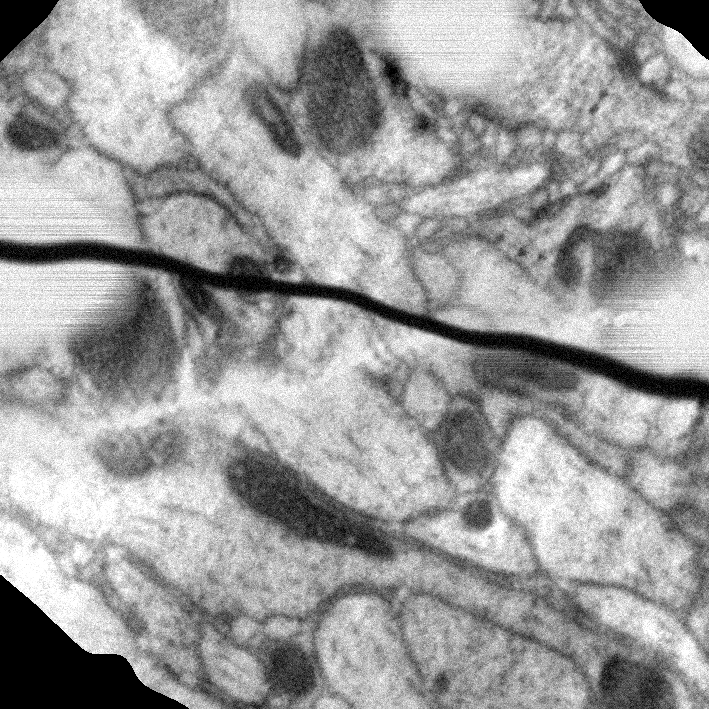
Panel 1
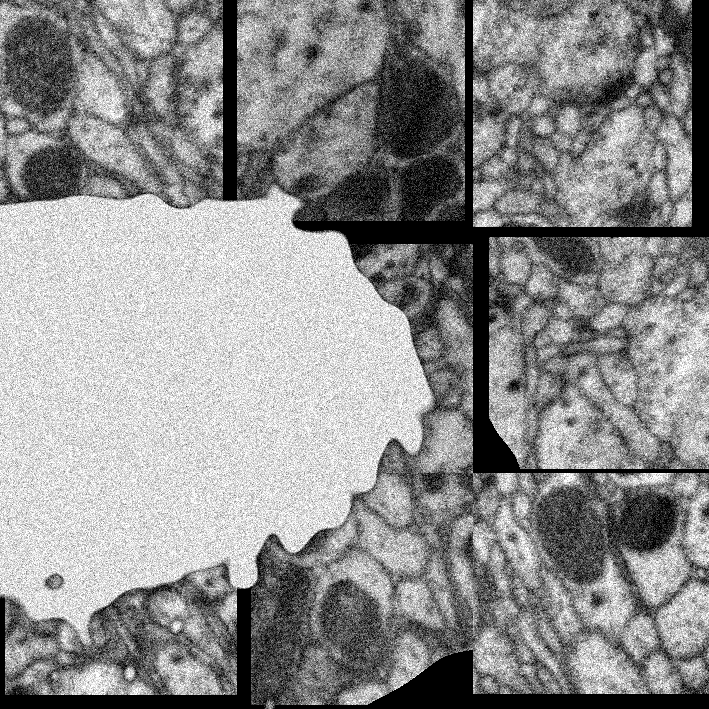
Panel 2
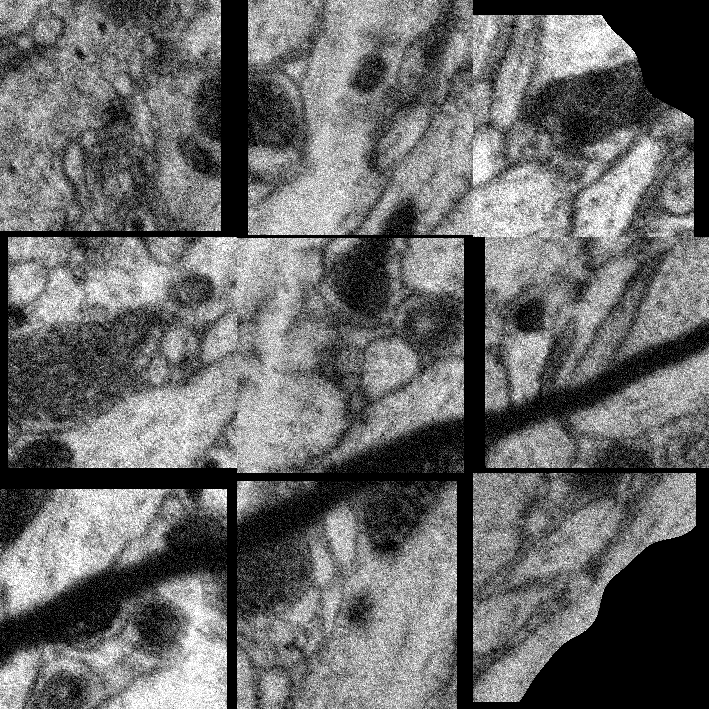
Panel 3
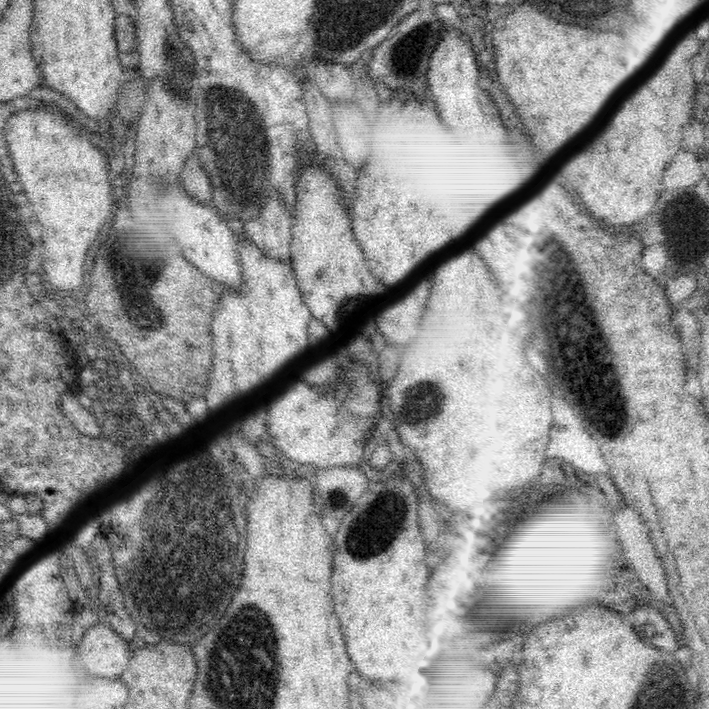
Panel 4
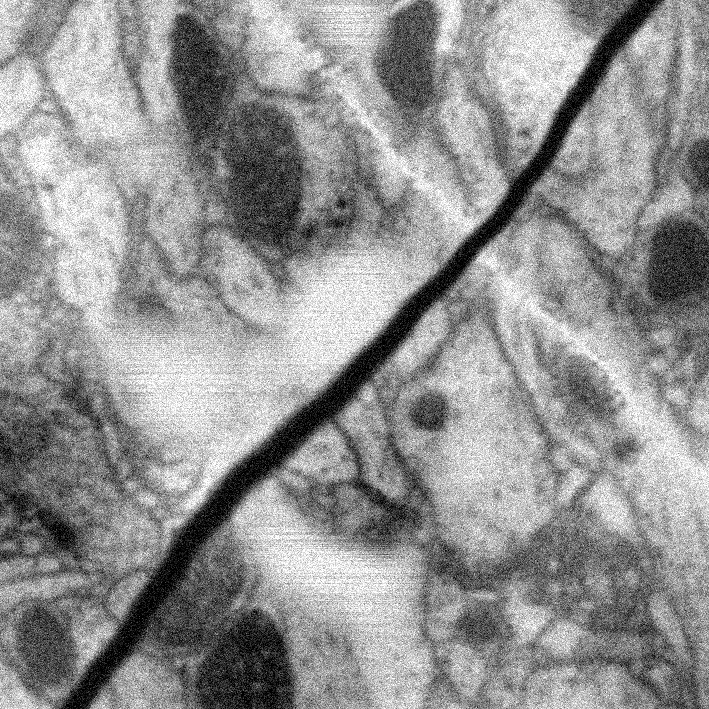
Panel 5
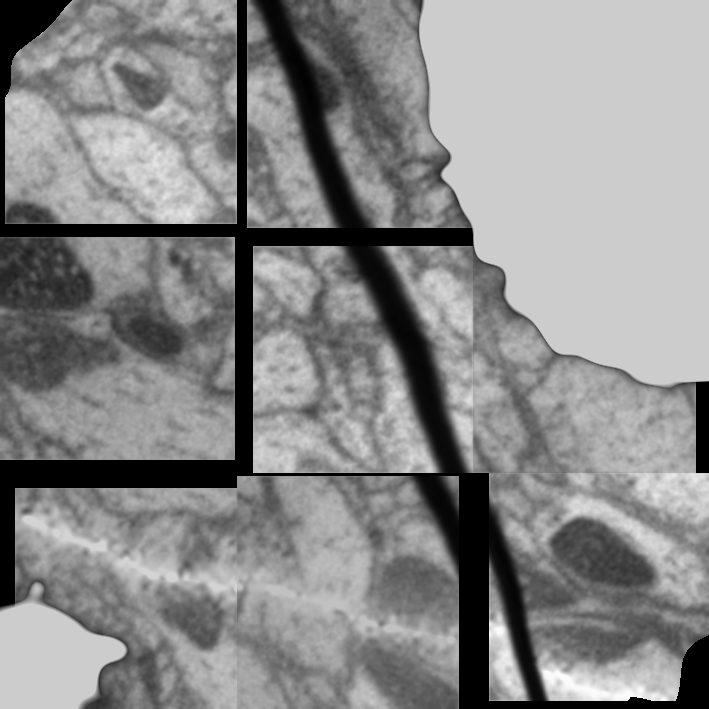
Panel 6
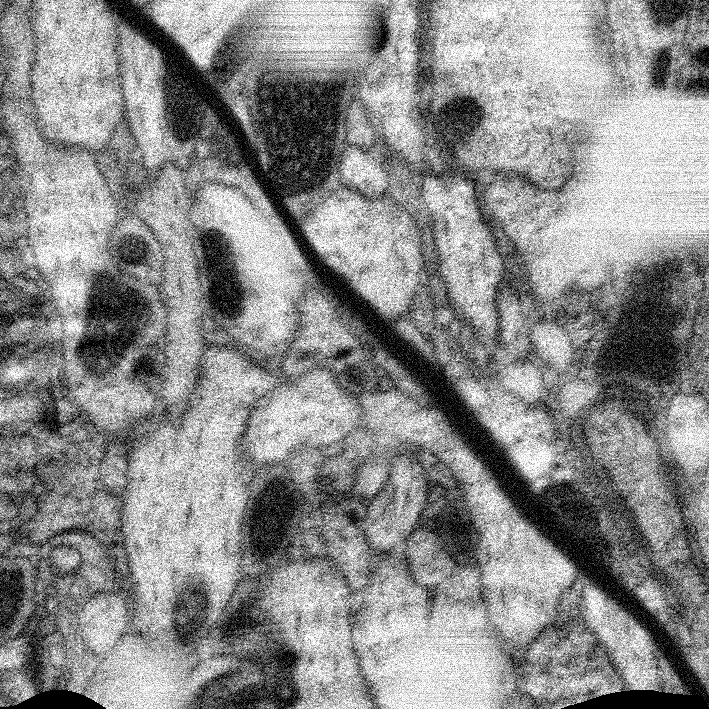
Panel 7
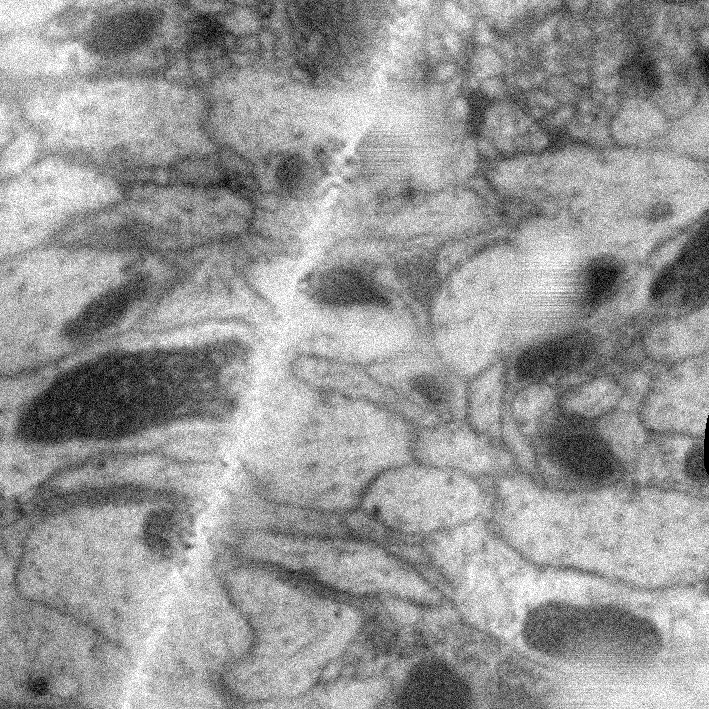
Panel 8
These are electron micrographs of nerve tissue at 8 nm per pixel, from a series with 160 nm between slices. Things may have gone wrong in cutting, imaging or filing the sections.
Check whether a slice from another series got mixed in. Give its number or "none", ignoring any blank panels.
2

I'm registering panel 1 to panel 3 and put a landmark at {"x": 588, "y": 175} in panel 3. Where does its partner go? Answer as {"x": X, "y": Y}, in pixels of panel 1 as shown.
{"x": 629, "y": 577}

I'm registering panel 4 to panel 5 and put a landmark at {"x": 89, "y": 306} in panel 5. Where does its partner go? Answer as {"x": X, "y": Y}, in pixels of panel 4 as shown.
{"x": 73, "y": 305}

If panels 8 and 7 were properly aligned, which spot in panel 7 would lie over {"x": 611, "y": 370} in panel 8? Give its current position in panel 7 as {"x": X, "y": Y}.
{"x": 350, "y": 571}

